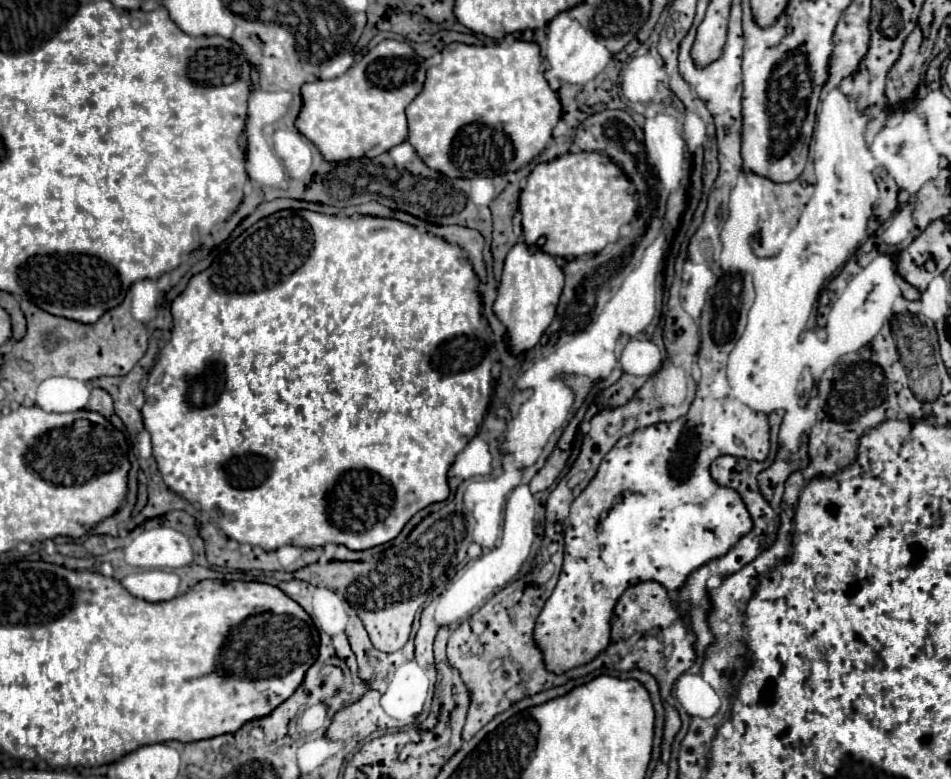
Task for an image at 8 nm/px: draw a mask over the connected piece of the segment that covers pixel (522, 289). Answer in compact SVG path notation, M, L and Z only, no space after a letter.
M518 242L508 252L504 260L502 280L498 286L498 296L492 310L498 316L498 320L506 326L504 342L508 344L510 354L518 356L538 344L538 340L542 338L544 330L550 326L556 314L562 288L564 288L564 274L556 266L550 254L544 254L540 250L536 254L530 254L524 242Z

